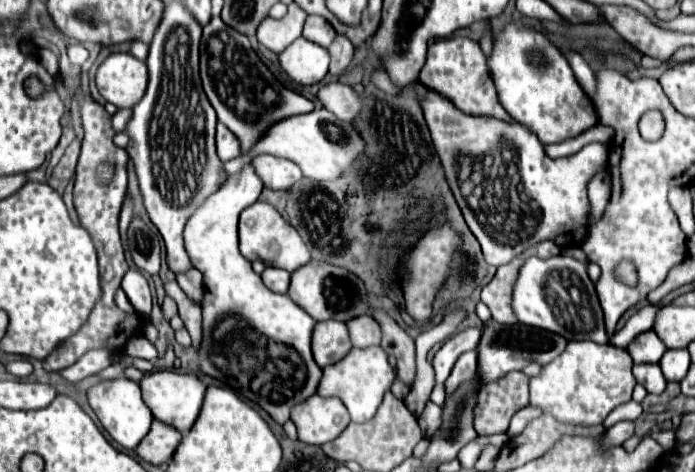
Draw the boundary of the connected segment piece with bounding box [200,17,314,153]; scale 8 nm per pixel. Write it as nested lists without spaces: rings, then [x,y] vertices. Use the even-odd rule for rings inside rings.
[[[212,17],[212,21],[204,27],[200,43],[200,75],[204,91],[218,113],[218,121],[240,139],[242,153],[248,151],[262,137],[262,131],[272,127],[272,123],[292,115],[310,113],[314,109],[306,97],[282,87],[258,59],[248,37],[226,27],[220,17]]]

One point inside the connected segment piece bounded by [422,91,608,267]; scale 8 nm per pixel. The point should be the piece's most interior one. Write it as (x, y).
(513, 196)

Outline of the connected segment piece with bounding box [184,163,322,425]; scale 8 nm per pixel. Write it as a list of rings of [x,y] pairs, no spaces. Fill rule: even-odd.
[[[248,163],[238,175],[230,175],[226,183],[214,195],[210,195],[206,203],[188,219],[188,225],[184,229],[184,249],[192,265],[204,275],[204,339],[198,351],[202,371],[226,383],[238,395],[260,405],[276,423],[284,425],[290,419],[290,409],[316,393],[322,369],[314,363],[310,351],[310,337],[316,321],[288,295],[272,293],[270,289],[266,289],[260,275],[252,271],[250,261],[246,261],[238,251],[238,215],[248,205],[256,203],[260,193],[262,181],[258,179],[258,175],[254,175],[254,167]],[[290,347],[296,351],[294,359],[290,359]]]

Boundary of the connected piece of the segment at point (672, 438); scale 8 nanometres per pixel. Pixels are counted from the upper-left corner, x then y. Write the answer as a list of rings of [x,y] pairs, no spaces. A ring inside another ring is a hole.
[[[675,429],[661,430],[656,433],[652,433],[651,437],[658,442],[665,451],[672,450],[675,447],[676,436]]]

